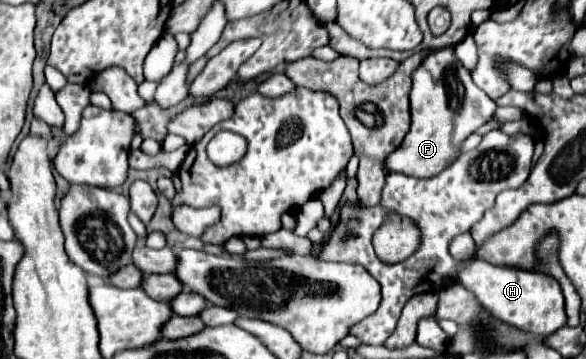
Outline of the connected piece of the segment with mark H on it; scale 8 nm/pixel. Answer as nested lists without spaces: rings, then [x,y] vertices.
[[[474,259],[460,271],[458,281],[476,295],[480,305],[492,317],[512,327],[518,327],[526,333],[546,337],[546,335],[556,333],[568,321],[566,311],[564,311],[564,295],[562,295],[560,283],[556,283],[556,279],[552,279],[550,275],[512,269],[512,267],[500,267],[484,259]]]

